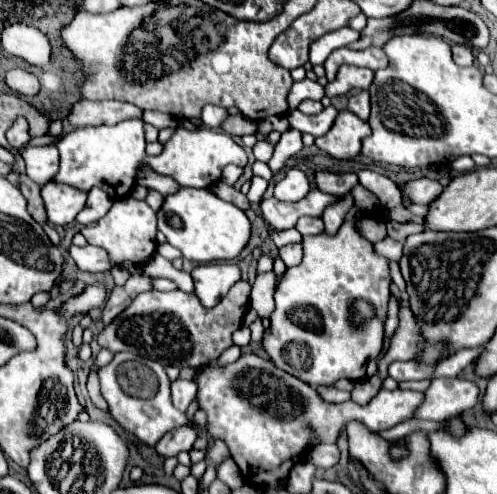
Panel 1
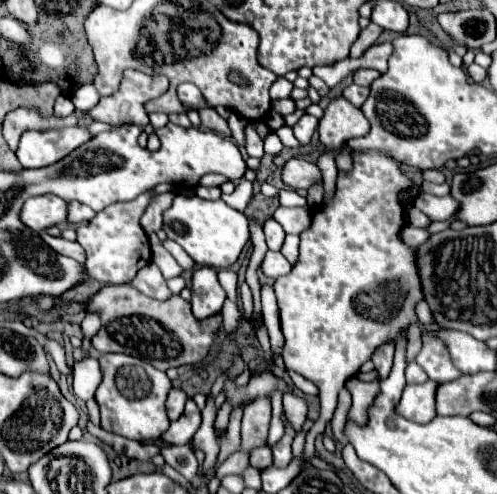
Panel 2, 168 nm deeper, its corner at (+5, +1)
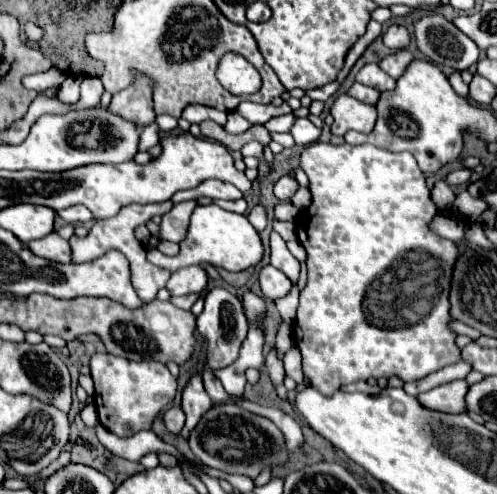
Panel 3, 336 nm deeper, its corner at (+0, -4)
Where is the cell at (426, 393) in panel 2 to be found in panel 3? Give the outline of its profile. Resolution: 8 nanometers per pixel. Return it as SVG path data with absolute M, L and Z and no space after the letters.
M454 380L442 386L436 386L424 394L418 394L418 402L420 406L424 406L426 410L434 410L434 412L444 412L444 414L458 414L464 412L464 396L468 392L468 384L464 380Z

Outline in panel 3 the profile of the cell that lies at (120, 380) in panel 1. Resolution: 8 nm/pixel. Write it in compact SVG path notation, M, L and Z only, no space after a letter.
M94 354L90 360L94 378L94 404L100 424L120 438L128 438L140 430L150 430L156 416L176 396L176 378L160 362L132 362L112 354Z

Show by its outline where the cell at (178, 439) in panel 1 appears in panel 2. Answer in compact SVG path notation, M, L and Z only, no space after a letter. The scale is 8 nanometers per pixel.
M187 399L183 415L169 425L169 429L161 435L161 439L167 445L187 445L191 443L199 425L201 425L201 411L193 399Z

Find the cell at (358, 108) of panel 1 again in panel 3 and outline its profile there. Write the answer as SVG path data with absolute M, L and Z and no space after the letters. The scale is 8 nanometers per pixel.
M358 82L352 84L352 88L348 90L348 94L350 94L352 98L364 102L364 104L376 104L376 102L378 102L378 96L380 96L378 90L374 90L374 88L370 88L370 86L364 86L364 84L358 84Z

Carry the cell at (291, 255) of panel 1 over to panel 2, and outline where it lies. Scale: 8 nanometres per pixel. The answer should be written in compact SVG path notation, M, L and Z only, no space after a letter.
M267 251L263 263L261 263L261 271L267 279L279 279L283 275L287 275L291 271L291 265L287 263L287 259L281 253L275 251Z

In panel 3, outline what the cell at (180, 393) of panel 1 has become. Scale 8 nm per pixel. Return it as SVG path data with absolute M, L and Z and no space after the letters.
M172 406L172 408L168 408L166 412L164 412L164 424L166 424L166 428L172 432L172 434L178 434L180 430L182 430L182 426L184 426L184 412L182 412L182 408L180 406Z

